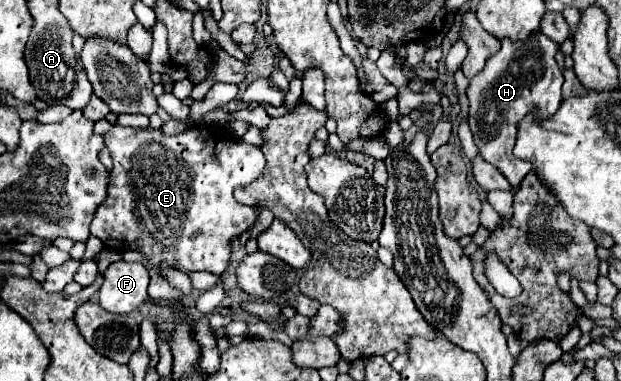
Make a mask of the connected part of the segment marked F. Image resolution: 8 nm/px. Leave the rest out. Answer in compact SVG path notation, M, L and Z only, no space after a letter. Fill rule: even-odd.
M117 260L105 270L99 304L113 314L129 314L147 300L149 274L139 262Z

